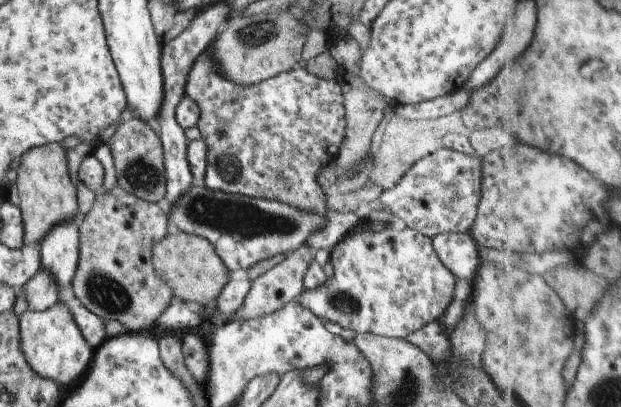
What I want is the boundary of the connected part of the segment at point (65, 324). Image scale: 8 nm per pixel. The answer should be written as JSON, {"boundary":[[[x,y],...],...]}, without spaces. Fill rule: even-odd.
{"boundary":[[[57,301],[52,308],[45,310],[26,310],[20,316],[20,348],[28,366],[38,376],[46,380],[56,380],[56,384],[64,391],[74,387],[79,379],[84,376],[90,360],[93,359],[94,348],[91,347],[80,328],[76,326],[70,309],[64,302]]]}

